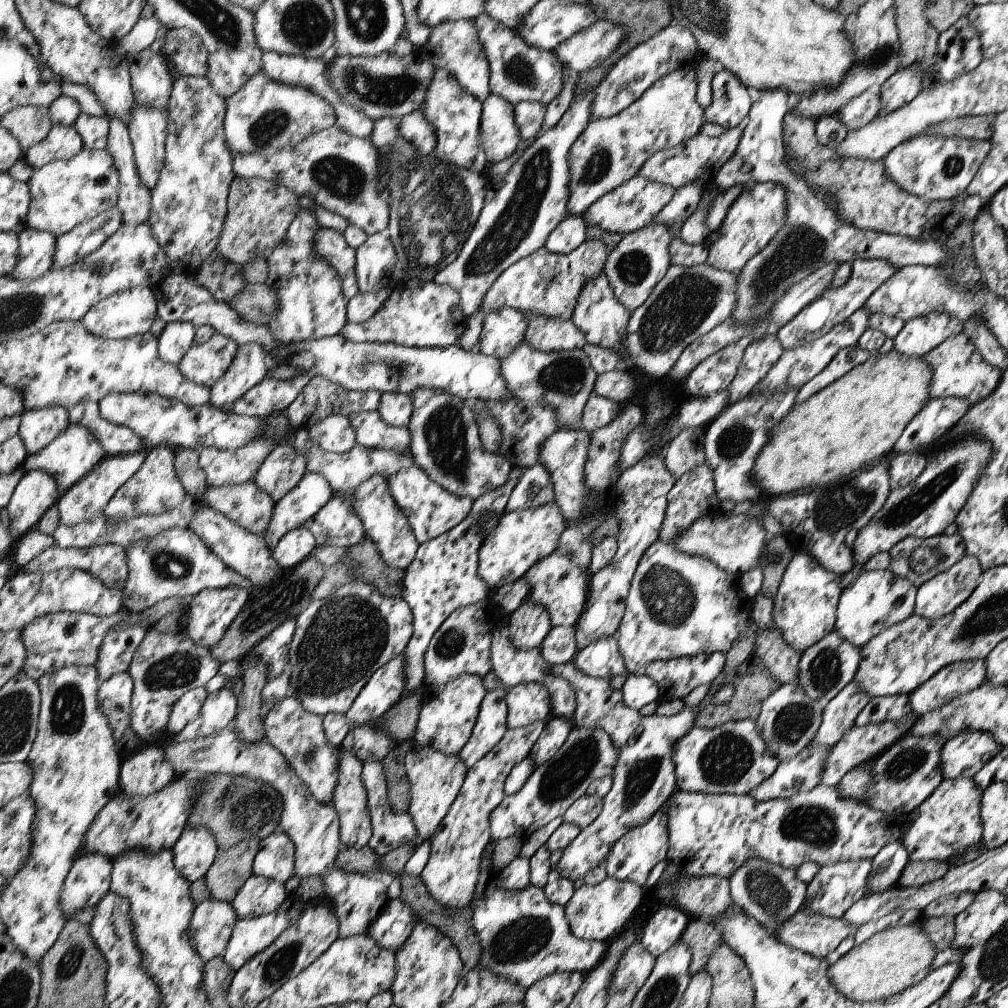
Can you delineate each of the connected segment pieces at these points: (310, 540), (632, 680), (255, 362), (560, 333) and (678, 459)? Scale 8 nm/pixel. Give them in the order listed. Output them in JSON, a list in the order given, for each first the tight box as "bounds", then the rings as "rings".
[{"bounds":[273,527,318,568],"rings":[[[298,527],[286,533],[274,544],[273,554],[281,568],[292,568],[310,556],[318,543],[307,527]]]},{"bounds":[621,673,660,712],"rings":[[[630,673],[621,688],[626,706],[636,712],[653,700],[658,701],[660,690],[658,683],[645,673]]]},{"bounds":[210,343,268,411],"rings":[[[250,343],[239,346],[237,356],[225,376],[211,386],[210,405],[230,411],[243,395],[268,376],[268,354],[262,345]]]},{"bounds":[524,313,588,353],"rings":[[[534,313],[524,316],[529,322],[526,341],[533,349],[547,353],[571,351],[588,343],[586,335],[571,320],[556,321]]]},{"bounds":[663,426,706,480],"rings":[[[706,426],[685,428],[666,446],[663,461],[676,480],[705,464],[705,429]]]}]

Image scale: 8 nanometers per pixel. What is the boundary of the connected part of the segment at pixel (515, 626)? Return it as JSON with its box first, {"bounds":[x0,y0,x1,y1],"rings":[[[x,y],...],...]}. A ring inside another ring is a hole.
{"bounds":[506,600,553,651],"rings":[[[526,600],[510,615],[506,629],[516,650],[529,651],[538,648],[553,627],[548,611],[542,605]]]}

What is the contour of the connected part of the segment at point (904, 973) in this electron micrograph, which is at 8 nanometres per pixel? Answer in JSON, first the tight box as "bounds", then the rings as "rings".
{"bounds":[829,922,938,1003],"rings":[[[920,922],[895,926],[854,945],[840,960],[830,965],[829,977],[846,998],[863,1003],[888,998],[924,980],[931,972],[938,948],[923,931]]]}

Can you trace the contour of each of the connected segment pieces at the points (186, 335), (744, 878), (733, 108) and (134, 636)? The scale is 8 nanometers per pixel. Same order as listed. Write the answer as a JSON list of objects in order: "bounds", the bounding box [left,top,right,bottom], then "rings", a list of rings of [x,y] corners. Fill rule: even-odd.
[{"bounds":[159,321,197,365],"rings":[[[190,321],[169,322],[159,334],[159,354],[166,362],[176,365],[195,343],[197,327]]]},{"bounds":[728,859,807,938],"rings":[[[751,859],[728,879],[734,904],[741,906],[754,917],[774,938],[777,929],[799,912],[806,898],[807,885],[795,877],[795,870],[764,859]]]},{"bounds":[703,68,753,130],"rings":[[[720,68],[711,80],[711,89],[711,103],[703,109],[705,120],[720,125],[724,130],[742,126],[753,104],[747,87],[732,71]]]},{"bounds":[94,628,149,682],"rings":[[[126,628],[126,630],[110,630],[104,637],[94,664],[99,673],[100,682],[124,673],[130,668],[132,657],[139,648],[149,628]]]}]

